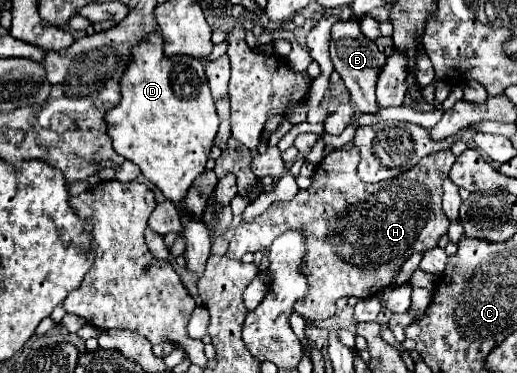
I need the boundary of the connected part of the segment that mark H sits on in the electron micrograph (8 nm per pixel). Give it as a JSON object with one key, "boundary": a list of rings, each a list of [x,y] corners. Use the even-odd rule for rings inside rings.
{"boundary":[[[356,148],[352,150],[334,150],[330,152],[318,166],[312,176],[312,184],[308,190],[300,190],[292,200],[284,202],[278,200],[270,204],[266,212],[262,212],[258,218],[254,218],[248,224],[240,224],[230,240],[228,258],[240,260],[246,252],[256,250],[268,250],[270,242],[290,230],[290,228],[304,228],[308,236],[308,254],[306,254],[306,276],[310,278],[310,294],[304,300],[298,300],[294,304],[294,310],[308,322],[326,320],[334,314],[336,300],[346,296],[356,298],[370,298],[376,296],[390,278],[400,270],[400,266],[414,254],[414,252],[426,252],[430,248],[436,248],[438,238],[448,230],[450,220],[446,218],[442,210],[442,180],[448,176],[456,156],[446,150],[438,154],[430,154],[418,162],[412,170],[406,174],[400,174],[398,178],[392,178],[390,182],[378,182],[378,184],[366,184],[358,178],[356,168],[360,162],[360,152]]]}

